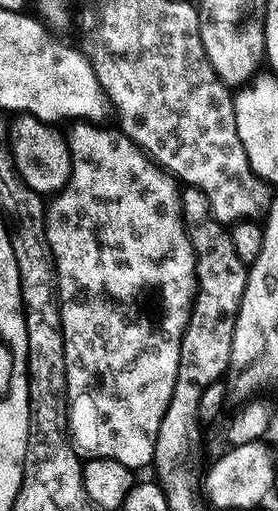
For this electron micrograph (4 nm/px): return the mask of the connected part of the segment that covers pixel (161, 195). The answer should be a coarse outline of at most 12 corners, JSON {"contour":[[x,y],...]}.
{"contour":[[78,122],[46,209],[79,453],[154,459],[196,291],[180,188]]}

